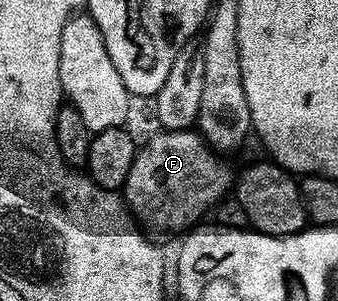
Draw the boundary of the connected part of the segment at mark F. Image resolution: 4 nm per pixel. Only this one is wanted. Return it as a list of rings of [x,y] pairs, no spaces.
[[[159,130],[156,133],[144,144],[142,141],[141,147],[136,151],[129,178],[121,192],[126,207],[136,221],[144,220],[155,232],[182,233],[199,222],[194,220],[201,219],[206,214],[207,207],[211,208],[216,202],[222,201],[232,191],[233,172],[231,176],[230,170],[219,161],[222,159],[215,149],[198,131]]]

